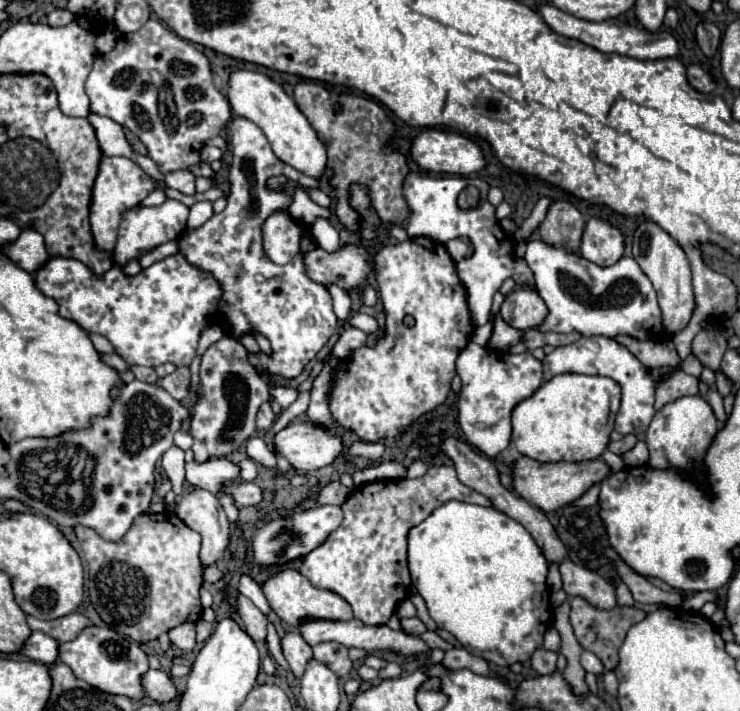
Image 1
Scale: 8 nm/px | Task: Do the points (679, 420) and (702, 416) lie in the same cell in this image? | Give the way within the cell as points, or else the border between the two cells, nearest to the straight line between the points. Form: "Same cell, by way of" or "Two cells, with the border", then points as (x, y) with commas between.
Same cell, by way of (691, 421)

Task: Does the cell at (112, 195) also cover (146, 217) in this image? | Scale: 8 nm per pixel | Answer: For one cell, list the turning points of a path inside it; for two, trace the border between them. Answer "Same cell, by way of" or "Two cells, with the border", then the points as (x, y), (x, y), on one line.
Two cells, with the border (115, 253), (118, 229), (122, 222), (123, 214), (131, 208), (138, 207)

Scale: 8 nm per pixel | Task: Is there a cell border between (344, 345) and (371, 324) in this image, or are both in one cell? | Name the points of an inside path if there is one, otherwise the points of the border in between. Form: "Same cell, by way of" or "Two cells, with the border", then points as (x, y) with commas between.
Two cells, with the border (347, 325), (350, 327), (358, 328), (359, 330), (362, 330), (363, 332), (366, 332), (368, 334)

